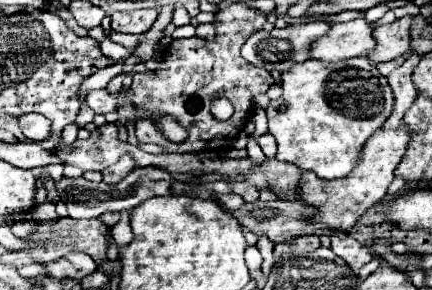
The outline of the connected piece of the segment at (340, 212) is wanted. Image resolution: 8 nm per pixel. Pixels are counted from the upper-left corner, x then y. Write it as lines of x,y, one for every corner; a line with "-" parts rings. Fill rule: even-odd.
407,127
391,129
391,131
381,129
381,131
373,133
367,139
367,145
363,147
359,165
355,165
355,169
351,169
351,173
343,179
325,181
325,179
319,179
315,173
305,171
299,177
299,199
303,201
303,205
317,209
317,213
311,217
311,221
321,223
325,229
347,233
367,209
371,209
385,197
387,187
391,185
391,181
395,177
393,171
397,169
403,153
407,149
409,137
411,137
411,133

